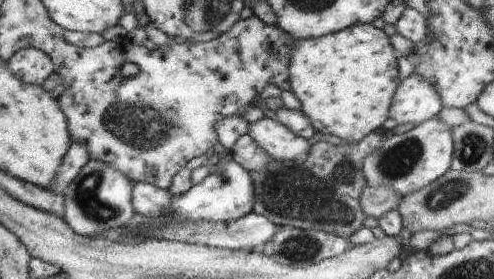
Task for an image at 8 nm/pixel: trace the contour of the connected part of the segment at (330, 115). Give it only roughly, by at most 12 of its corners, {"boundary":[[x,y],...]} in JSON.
{"boundary":[[383,29],[293,39],[290,90],[316,132],[381,132],[399,86]]}

